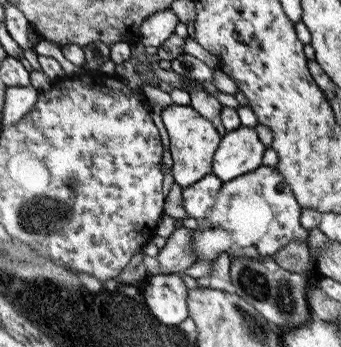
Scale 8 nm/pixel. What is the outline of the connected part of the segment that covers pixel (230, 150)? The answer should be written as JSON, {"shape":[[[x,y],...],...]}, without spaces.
{"shape":[[[246,126],[227,131],[214,154],[212,174],[222,182],[235,179],[265,164],[267,148],[256,131]]]}

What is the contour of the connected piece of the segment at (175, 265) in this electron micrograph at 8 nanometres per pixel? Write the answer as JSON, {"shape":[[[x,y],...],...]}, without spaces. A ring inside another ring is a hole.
{"shape":[[[176,228],[168,238],[165,239],[164,248],[157,255],[158,264],[166,275],[170,273],[185,272],[197,260],[194,254],[191,240],[194,231],[190,228]]]}

